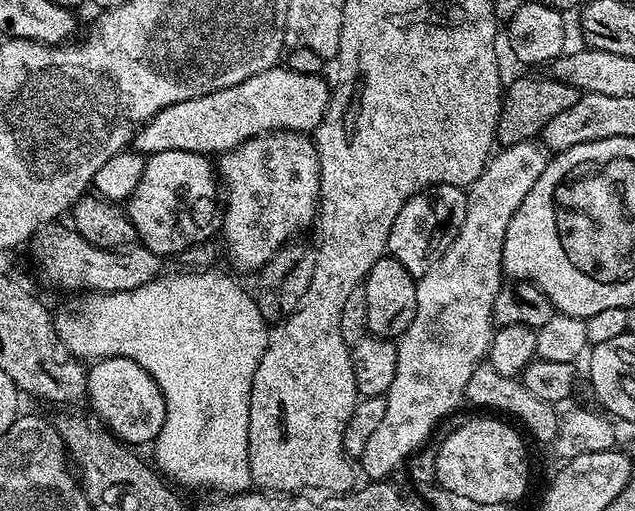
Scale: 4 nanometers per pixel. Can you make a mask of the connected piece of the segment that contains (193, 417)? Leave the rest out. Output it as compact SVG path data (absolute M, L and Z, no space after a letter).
M215 271L183 272L187 273L175 273L172 277L160 275L154 281L145 283L133 291L117 291L116 293L101 293L88 296L88 301L76 313L58 314L59 338L65 343L65 347L69 347L69 351L73 356L87 363L102 361L105 357L133 359L133 363L141 366L154 379L157 387L161 387L161 395L165 399L167 414L165 415L165 423L153 442L156 461L154 461L154 464L160 474L166 475L172 482L180 481L183 485L200 485L203 489L219 489L215 491L223 495L245 493L253 485L249 465L249 395L253 387L253 375L261 363L261 355L267 350L269 340L267 329L269 329L269 325L261 315L258 300L252 294L250 297L233 278L226 277L223 273L211 273Z

